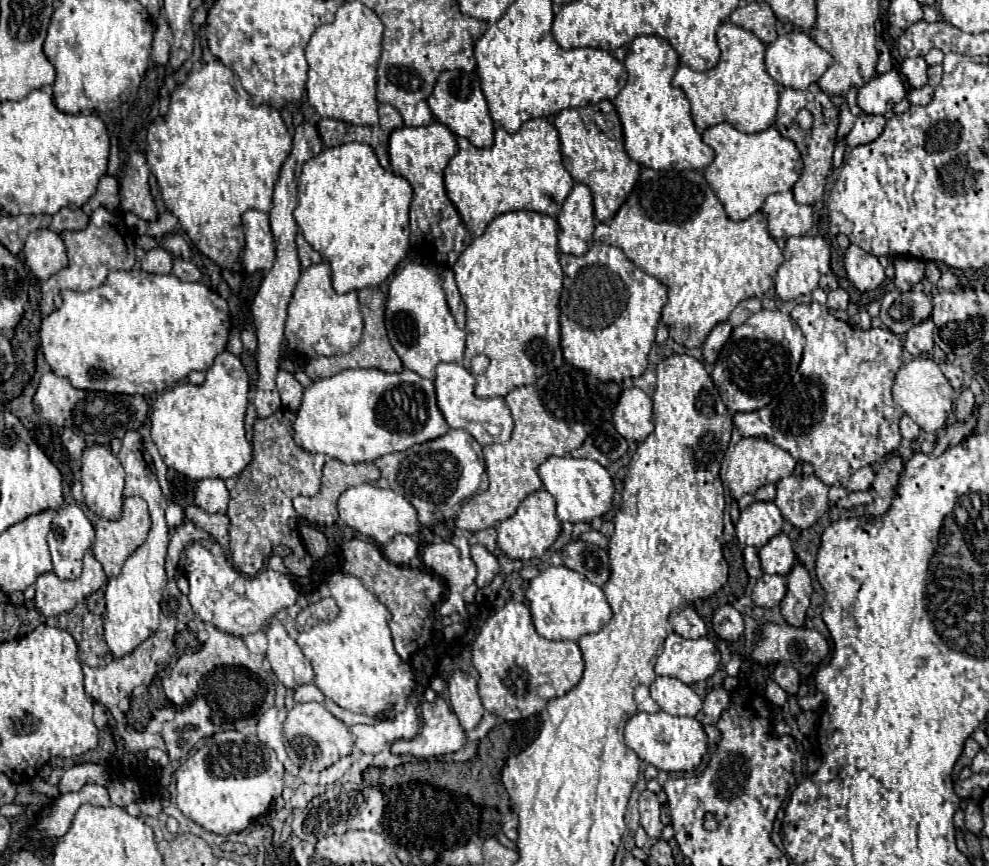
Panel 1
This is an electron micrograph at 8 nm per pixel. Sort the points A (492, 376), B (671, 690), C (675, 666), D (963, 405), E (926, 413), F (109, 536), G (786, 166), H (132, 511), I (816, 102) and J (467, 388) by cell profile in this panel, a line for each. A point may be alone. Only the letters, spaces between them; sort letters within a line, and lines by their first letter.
A
B
C
D
E
F H
G
I
J

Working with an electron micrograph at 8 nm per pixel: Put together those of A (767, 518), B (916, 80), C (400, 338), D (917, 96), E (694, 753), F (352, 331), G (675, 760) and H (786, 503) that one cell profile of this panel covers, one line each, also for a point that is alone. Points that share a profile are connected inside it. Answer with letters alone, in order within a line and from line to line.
A
B
C
D
E G
F
H

